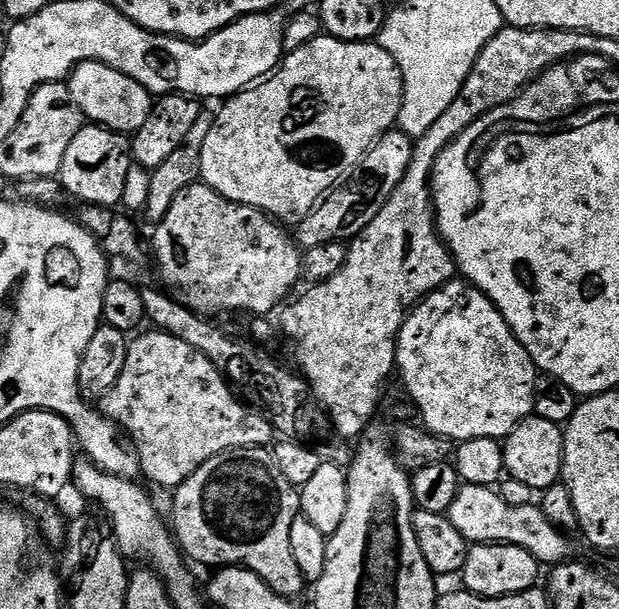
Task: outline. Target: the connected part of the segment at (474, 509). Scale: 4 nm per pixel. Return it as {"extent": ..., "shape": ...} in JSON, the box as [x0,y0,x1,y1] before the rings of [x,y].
{"extent":[446,484,573,567],"shape":[[[461,484],[458,495],[451,507],[448,508],[446,516],[450,519],[450,523],[454,523],[454,527],[458,527],[458,531],[462,531],[462,535],[470,543],[477,545],[517,545],[530,551],[530,555],[534,555],[534,559],[544,567],[555,567],[567,562],[573,556],[572,545],[568,542],[569,534],[561,531],[554,523],[550,523],[550,519],[546,519],[546,515],[540,509],[539,504],[510,507],[510,503],[506,503],[506,499],[502,499],[495,488],[487,485]]]}

